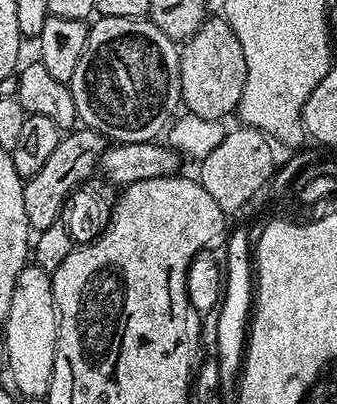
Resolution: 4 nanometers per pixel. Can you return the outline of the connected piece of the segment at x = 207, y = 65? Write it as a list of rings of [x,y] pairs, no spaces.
[[[207,17],[202,27],[191,38],[185,39],[180,50],[180,84],[182,85],[182,102],[198,119],[225,119],[225,114],[233,115],[243,95],[246,66],[244,48],[236,40],[236,32],[228,25],[225,17]]]

